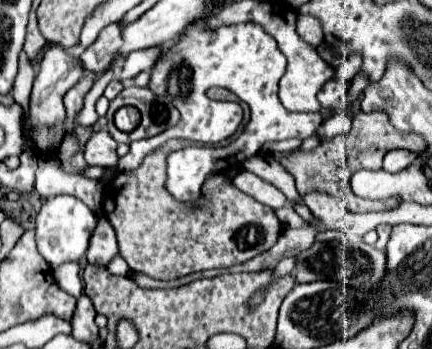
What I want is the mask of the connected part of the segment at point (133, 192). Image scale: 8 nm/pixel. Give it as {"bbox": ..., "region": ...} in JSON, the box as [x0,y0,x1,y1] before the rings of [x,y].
{"bbox":[102,153,280,281],"region":[[[152,153],[138,169],[114,175],[104,189],[102,209],[116,231],[120,255],[132,273],[170,281],[194,271],[244,263],[278,241],[280,221],[274,211],[236,189],[226,173],[209,176],[200,199],[182,203],[168,193],[162,163],[158,153]]]}

